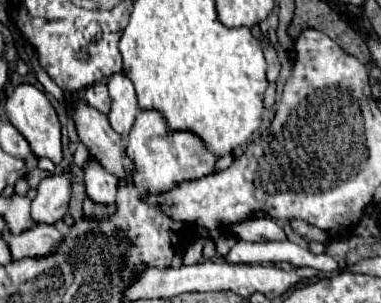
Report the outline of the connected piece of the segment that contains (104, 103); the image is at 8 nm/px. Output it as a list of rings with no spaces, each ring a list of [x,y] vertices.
[[[94,84],[94,86],[90,86],[86,90],[86,94],[84,94],[84,100],[92,108],[96,108],[98,112],[102,112],[102,114],[108,114],[110,112],[110,96],[108,96],[106,84]]]

